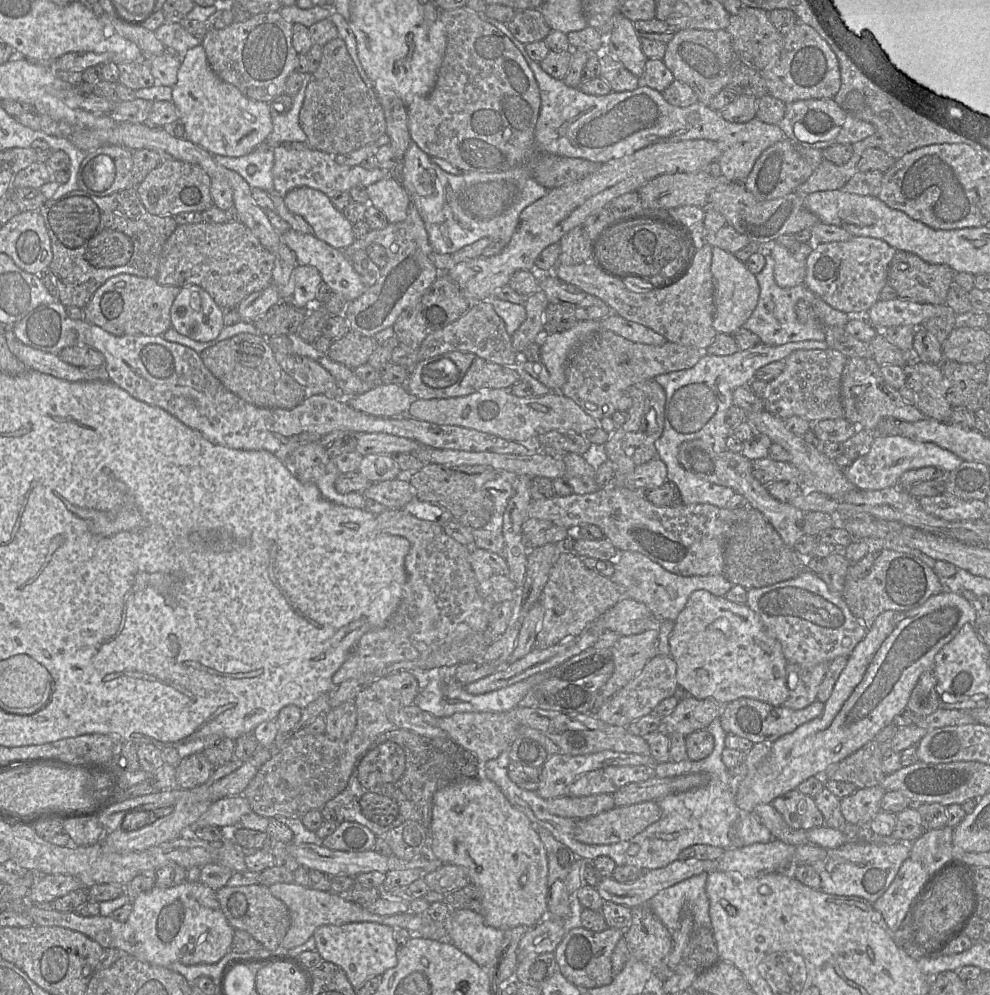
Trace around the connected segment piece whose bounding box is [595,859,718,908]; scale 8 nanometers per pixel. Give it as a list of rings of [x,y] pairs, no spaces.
[[[675,860],[666,867],[644,871],[634,882],[619,883],[602,877],[595,889],[603,900],[629,908],[647,905],[659,891],[701,873],[717,870],[717,860],[683,862]]]

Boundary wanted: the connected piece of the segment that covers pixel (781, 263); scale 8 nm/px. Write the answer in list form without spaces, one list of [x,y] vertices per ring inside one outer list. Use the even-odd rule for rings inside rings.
[[[780,244],[763,245],[770,250],[774,259],[774,279],[781,288],[791,288],[805,282],[806,259],[797,259],[787,248]]]

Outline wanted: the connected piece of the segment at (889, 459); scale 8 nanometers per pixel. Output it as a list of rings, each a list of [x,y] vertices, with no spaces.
[[[875,436],[868,453],[855,459],[844,472],[857,489],[881,490],[898,486],[901,475],[908,470],[935,466],[948,473],[961,462],[957,455],[934,443],[918,442],[902,436]]]

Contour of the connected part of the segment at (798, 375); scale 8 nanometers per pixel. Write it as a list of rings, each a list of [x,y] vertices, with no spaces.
[[[835,349],[797,350],[786,359],[784,371],[768,384],[764,409],[774,416],[786,419],[799,416],[811,424],[820,420],[844,417],[841,401],[841,379],[846,356]]]

